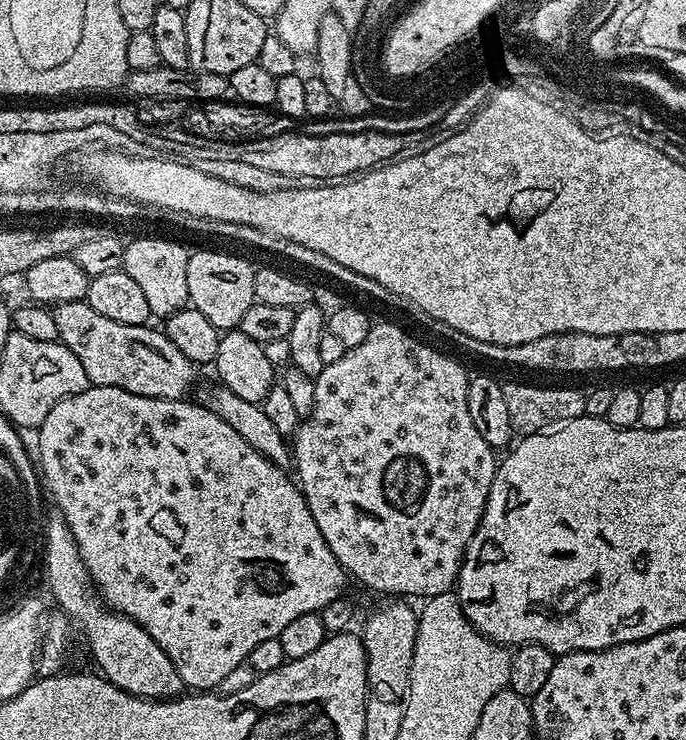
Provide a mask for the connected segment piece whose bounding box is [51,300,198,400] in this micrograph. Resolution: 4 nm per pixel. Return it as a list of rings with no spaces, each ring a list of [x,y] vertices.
[[[84,300],[78,302],[66,302],[65,304],[55,305],[51,309],[54,322],[58,326],[58,334],[60,335],[59,343],[66,345],[74,354],[74,358],[78,358],[78,362],[82,362],[82,370],[86,370],[86,378],[89,385],[92,386],[114,386],[122,390],[130,390],[130,394],[142,394],[146,398],[166,398],[167,400],[182,400],[189,395],[188,391],[192,388],[192,383],[196,380],[197,365],[190,362],[190,358],[186,358],[186,354],[182,354],[182,350],[178,350],[178,346],[174,346],[174,342],[170,342],[167,331],[160,332],[153,326],[148,324],[139,324],[138,326],[126,326],[126,322],[114,322],[111,318],[105,318],[103,314],[98,314],[98,310],[91,308]]]

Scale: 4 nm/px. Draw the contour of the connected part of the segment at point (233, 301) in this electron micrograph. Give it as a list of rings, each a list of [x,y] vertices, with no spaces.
[[[193,251],[186,266],[189,305],[206,314],[206,318],[210,318],[210,322],[214,322],[216,328],[235,329],[242,314],[246,314],[246,310],[250,310],[250,306],[256,300],[255,277],[256,268],[248,265],[240,256],[231,256],[228,252]]]

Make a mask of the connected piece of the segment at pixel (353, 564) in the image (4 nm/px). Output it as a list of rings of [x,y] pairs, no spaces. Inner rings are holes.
[[[380,322],[373,323],[362,346],[347,349],[342,358],[338,358],[338,362],[325,364],[322,374],[314,377],[316,405],[294,435],[294,476],[304,494],[304,500],[310,506],[310,514],[314,514],[314,522],[318,522],[318,530],[322,530],[322,538],[326,538],[326,546],[330,546],[334,558],[338,558],[351,579],[353,576],[358,583],[365,584],[376,592],[389,592],[387,595],[392,598],[427,598],[452,592],[460,576],[464,551],[468,549],[470,538],[474,538],[478,530],[478,522],[484,513],[498,463],[497,453],[486,442],[486,438],[478,434],[478,426],[474,426],[474,418],[470,418],[470,406],[466,406],[469,379],[469,373],[464,373],[463,366],[458,361],[451,360],[446,353],[415,340],[406,329],[399,328],[396,324]]]

